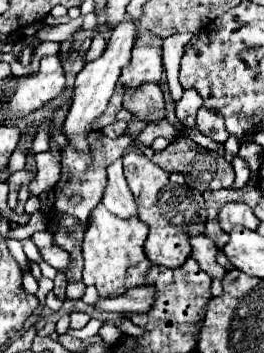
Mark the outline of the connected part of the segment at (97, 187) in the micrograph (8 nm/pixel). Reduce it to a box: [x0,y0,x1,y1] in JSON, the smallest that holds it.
[53,117,147,225]

